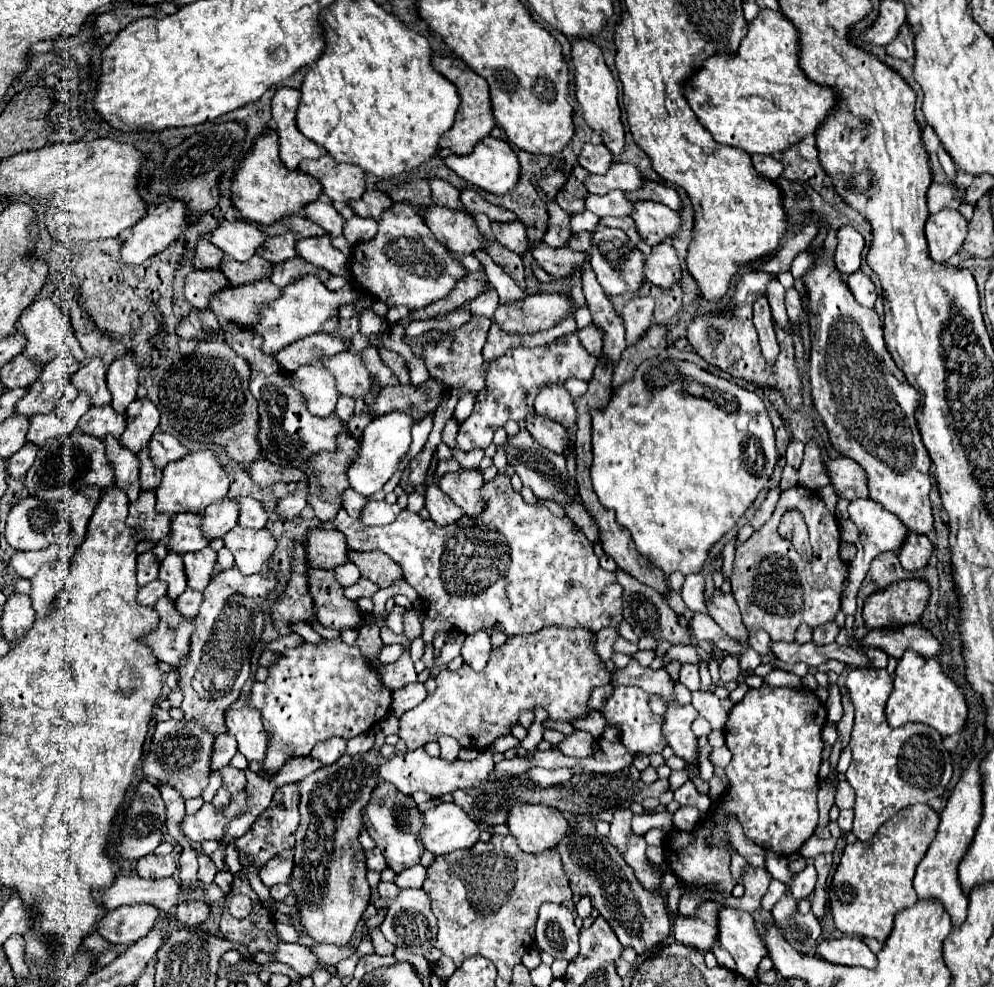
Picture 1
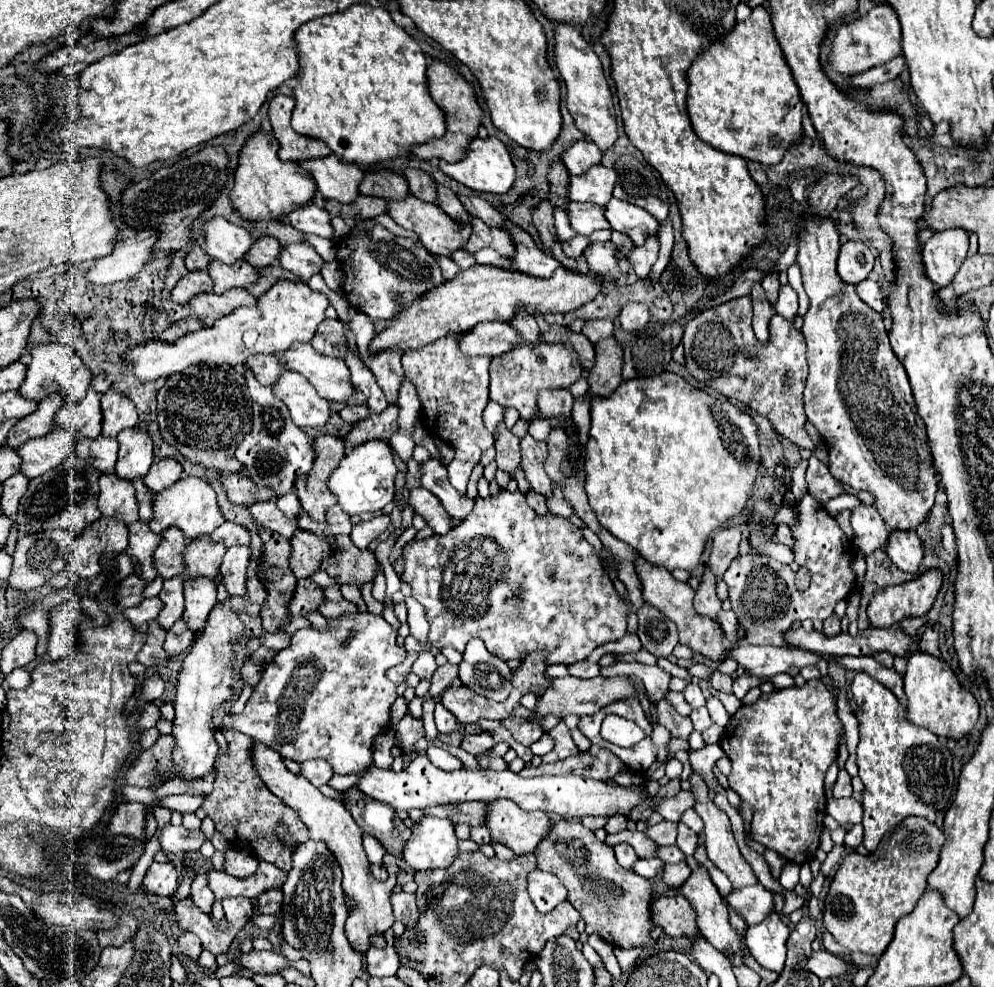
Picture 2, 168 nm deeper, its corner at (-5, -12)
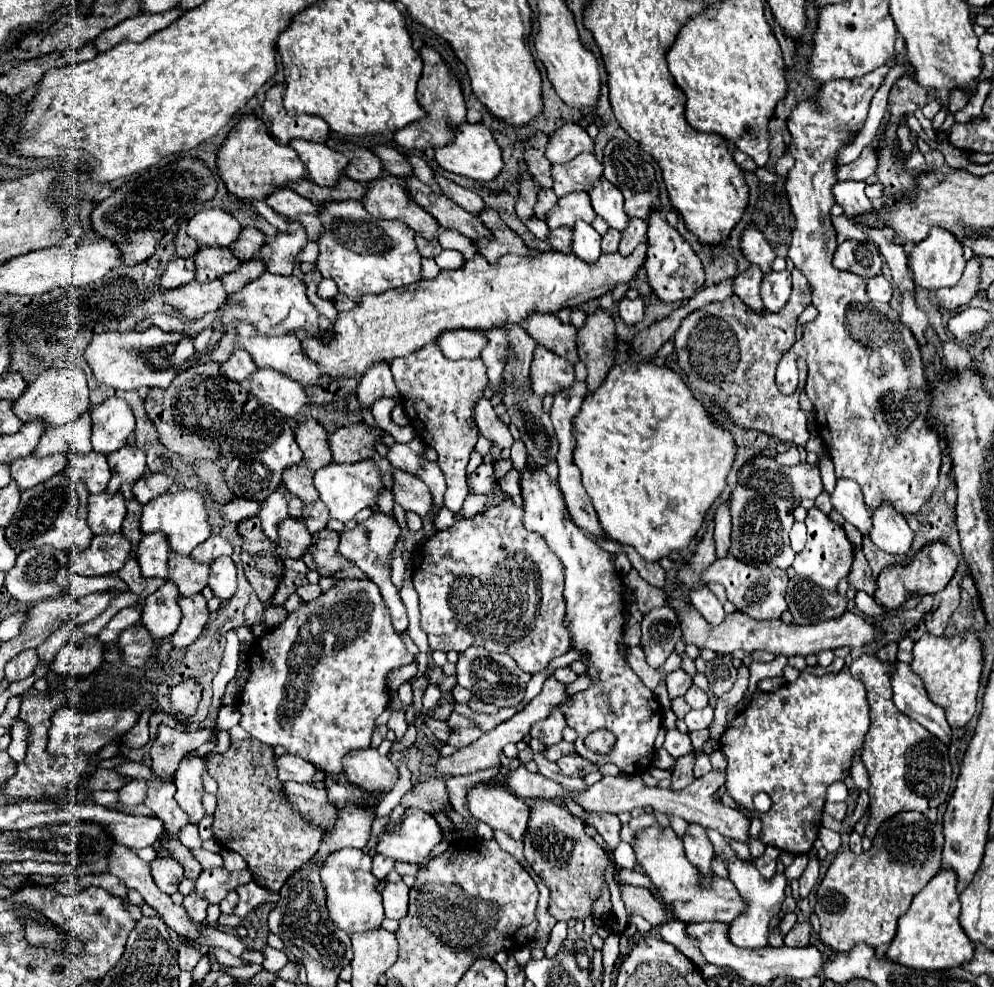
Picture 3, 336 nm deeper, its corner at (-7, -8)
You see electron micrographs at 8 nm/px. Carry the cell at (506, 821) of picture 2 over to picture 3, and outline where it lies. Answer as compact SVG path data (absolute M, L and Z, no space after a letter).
M480 784L472 786L468 790L468 808L474 818L486 822L492 830L502 830L514 840L524 838L530 806L506 788L486 788Z

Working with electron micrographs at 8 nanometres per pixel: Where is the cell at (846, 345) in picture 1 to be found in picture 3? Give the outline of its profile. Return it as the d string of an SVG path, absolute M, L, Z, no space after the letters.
M880 66L862 78L852 80L832 80L826 82L814 102L802 102L788 116L788 130L792 134L790 154L796 164L788 172L786 192L794 214L794 230L788 256L794 266L808 278L812 286L812 304L818 310L818 316L804 324L804 336L792 348L796 356L802 356L808 362L808 380L806 380L806 396L814 404L816 422L820 428L820 436L828 448L828 454L836 468L836 478L852 478L860 484L864 492L866 504L874 510L884 502L890 502L900 514L916 514L934 494L938 486L938 470L940 470L940 440L928 428L928 398L926 398L926 376L924 362L920 356L920 348L910 328L900 322L900 316L890 304L874 304L866 296L866 280L836 270L832 266L832 256L838 246L836 230L832 224L832 206L836 204L832 198L832 186L836 180L836 152L856 134L866 116L872 102L872 96L882 86L890 66Z

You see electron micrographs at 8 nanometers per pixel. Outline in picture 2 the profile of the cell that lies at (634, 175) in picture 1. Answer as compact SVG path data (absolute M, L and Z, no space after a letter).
M592 166L586 174L570 176L568 198L572 202L594 202L604 206L612 198L612 186L616 184L616 174L612 168Z

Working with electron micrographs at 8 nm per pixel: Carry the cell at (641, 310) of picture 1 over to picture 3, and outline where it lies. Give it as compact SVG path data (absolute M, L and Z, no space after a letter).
M634 298L634 300L622 300L618 304L618 314L626 324L638 324L644 320L644 300Z

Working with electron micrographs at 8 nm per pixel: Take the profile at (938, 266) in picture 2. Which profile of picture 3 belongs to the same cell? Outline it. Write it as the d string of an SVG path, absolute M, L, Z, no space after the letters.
M934 226L922 242L914 246L908 258L914 282L926 290L940 290L954 286L966 266L964 250L954 234Z

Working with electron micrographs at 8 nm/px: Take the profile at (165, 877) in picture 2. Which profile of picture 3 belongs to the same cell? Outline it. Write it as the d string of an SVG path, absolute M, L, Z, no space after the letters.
M170 856L156 858L150 866L152 866L152 878L154 878L156 886L166 894L174 894L178 890L182 876L184 876L182 866Z

